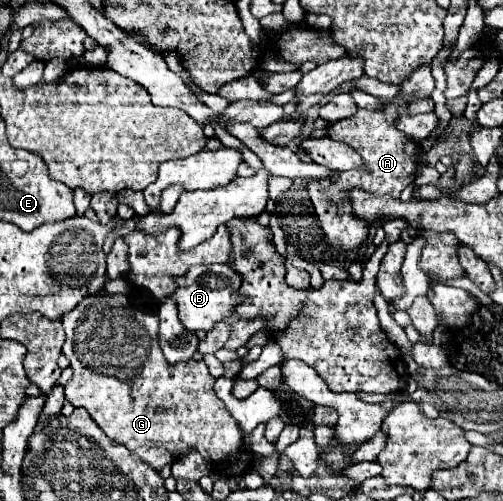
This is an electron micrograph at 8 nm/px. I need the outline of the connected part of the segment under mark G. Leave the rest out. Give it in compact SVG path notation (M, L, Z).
M99 291L95 293L93 297L89 299L83 299L81 305L77 305L73 311L69 311L69 315L63 315L61 317L63 321L63 329L65 329L65 345L63 345L63 353L69 357L71 361L71 367L73 367L73 377L71 381L65 385L65 397L67 401L73 405L73 407L83 407L87 409L87 413L93 417L93 421L103 429L103 433L113 439L115 443L121 443L125 445L133 455L137 455L143 463L147 463L149 467L153 467L155 471L161 471L165 465L171 465L175 459L183 457L183 455L189 455L189 453L199 453L207 463L221 463L223 459L235 455L237 451L245 451L245 439L243 439L243 431L239 429L239 425L231 419L231 415L227 413L225 409L225 403L215 395L213 391L213 383L215 383L215 377L209 373L209 369L205 367L203 361L193 361L189 359L187 363L177 363L177 365L171 365L171 363L165 363L165 357L161 355L161 349L159 349L159 343L157 343L157 315L153 313L143 313L139 309L133 309L129 305L129 301L121 295L109 295L107 291Z

